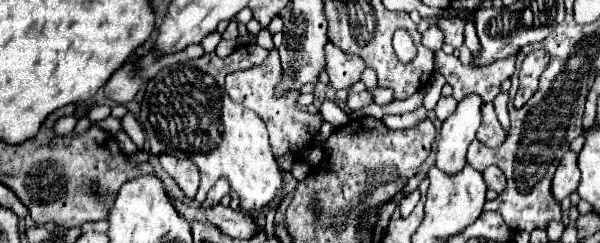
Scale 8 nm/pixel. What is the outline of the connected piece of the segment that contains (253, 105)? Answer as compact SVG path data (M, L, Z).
M273 48L273 50L269 50L267 58L259 66L229 74L225 90L231 96L231 100L235 100L259 114L259 118L265 122L265 126L269 130L269 142L271 142L275 156L281 156L285 152L293 152L295 156L305 156L311 148L311 142L315 140L315 134L319 132L323 118L321 118L321 114L309 114L309 112L301 110L297 106L297 98L299 98L297 92L289 92L281 98L275 98L273 90L279 80L281 80L281 64L279 64L279 54Z

